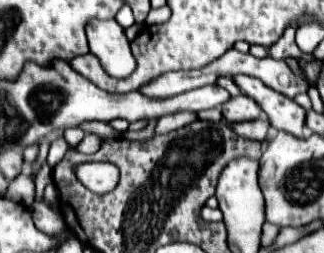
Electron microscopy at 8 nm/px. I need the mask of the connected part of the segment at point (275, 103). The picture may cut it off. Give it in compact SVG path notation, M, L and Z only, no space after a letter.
M236 76L234 78L240 90L258 102L258 106L266 112L270 124L276 130L288 132L292 136L302 138L302 128L306 124L306 110L298 106L292 98L286 98L284 94L278 94L270 90L262 80L252 76Z

